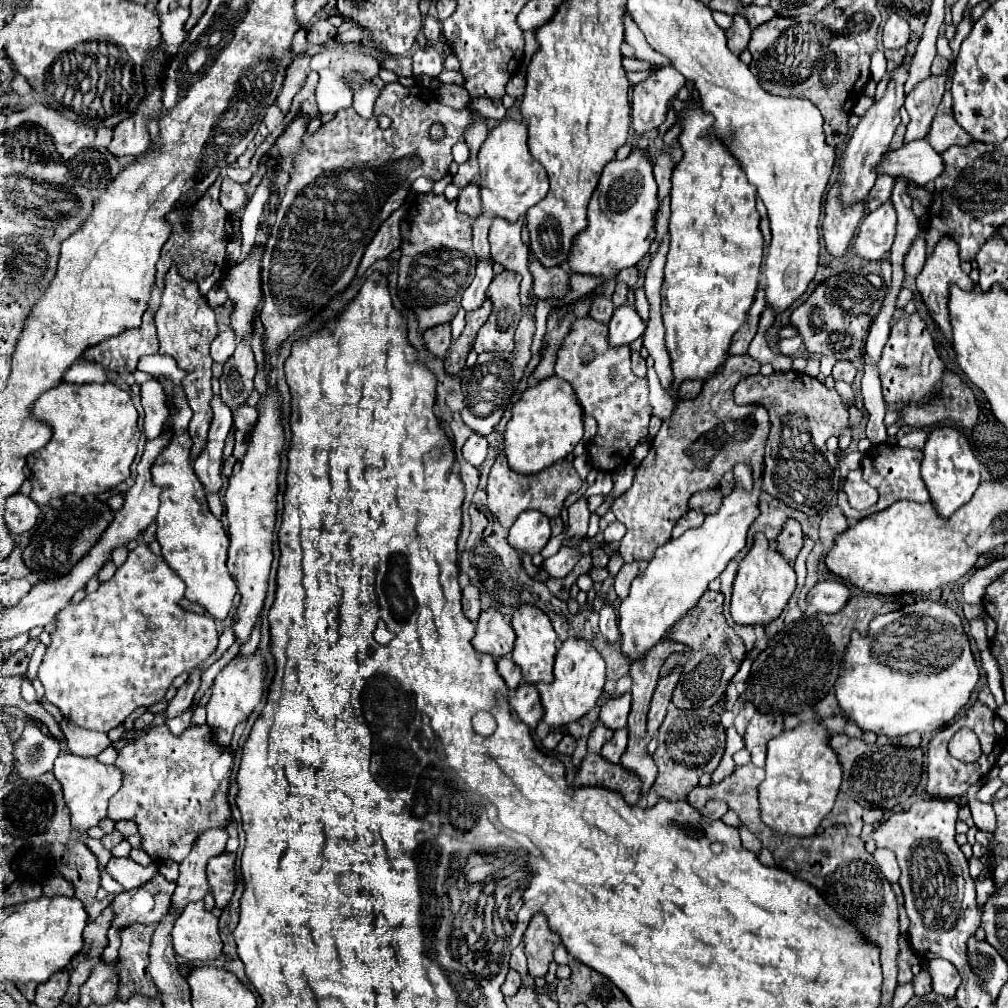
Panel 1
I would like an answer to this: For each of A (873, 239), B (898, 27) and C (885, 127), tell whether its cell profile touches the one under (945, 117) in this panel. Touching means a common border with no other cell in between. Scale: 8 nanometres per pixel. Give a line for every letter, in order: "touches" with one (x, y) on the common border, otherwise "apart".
A: apart
B: apart
C: apart

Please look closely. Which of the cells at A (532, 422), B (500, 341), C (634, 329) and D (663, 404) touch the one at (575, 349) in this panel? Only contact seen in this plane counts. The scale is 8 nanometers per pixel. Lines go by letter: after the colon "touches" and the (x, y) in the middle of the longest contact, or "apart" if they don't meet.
A: touches (573, 390)
B: apart
C: touches (609, 344)
D: touches (648, 395)

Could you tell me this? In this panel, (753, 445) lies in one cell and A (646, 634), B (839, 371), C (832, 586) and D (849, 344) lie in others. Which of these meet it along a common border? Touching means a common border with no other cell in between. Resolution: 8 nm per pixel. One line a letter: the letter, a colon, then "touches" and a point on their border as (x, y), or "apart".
A: touches (655, 549)
B: apart
C: apart
D: apart

